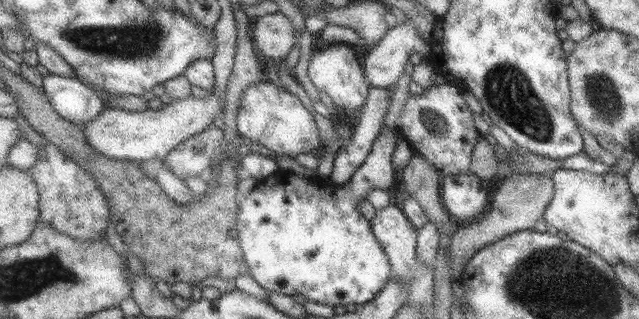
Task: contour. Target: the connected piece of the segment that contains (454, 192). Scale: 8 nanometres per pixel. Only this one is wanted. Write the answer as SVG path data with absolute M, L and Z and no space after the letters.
M458 174L443 176L441 181L440 197L442 205L455 223L469 223L485 214L485 205L489 207L489 193L480 185L480 180L471 175Z

